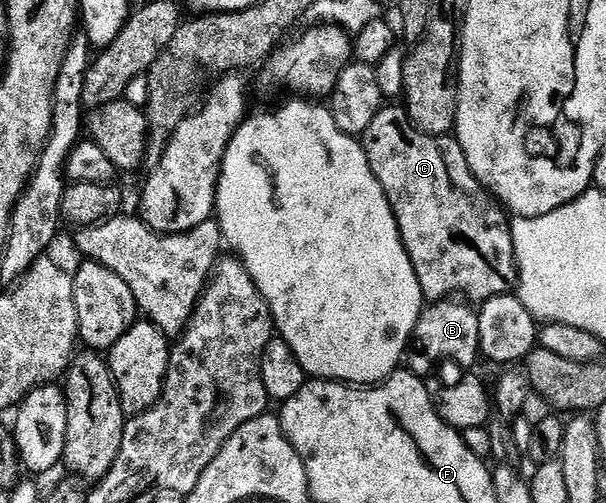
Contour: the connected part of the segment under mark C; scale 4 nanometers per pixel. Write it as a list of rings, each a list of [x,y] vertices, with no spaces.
[[[385,106],[379,114],[375,114],[375,122],[367,126],[363,147],[375,178],[379,178],[379,186],[383,186],[397,215],[401,241],[411,258],[411,266],[419,278],[421,295],[426,301],[445,302],[450,298],[464,298],[469,302],[484,302],[492,296],[510,295],[518,287],[517,254],[510,221],[505,221],[506,209],[473,177],[461,143],[456,138],[452,135],[428,136],[413,126],[404,107]]]

